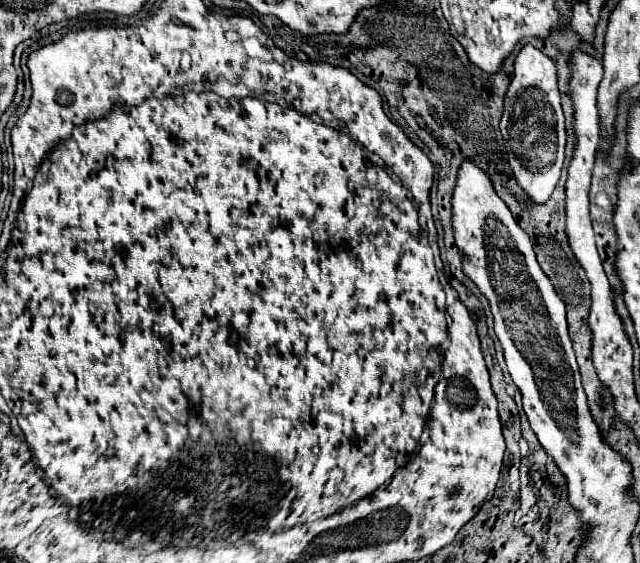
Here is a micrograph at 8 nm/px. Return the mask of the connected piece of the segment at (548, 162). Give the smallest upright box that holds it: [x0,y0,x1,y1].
[501,45,567,203]

